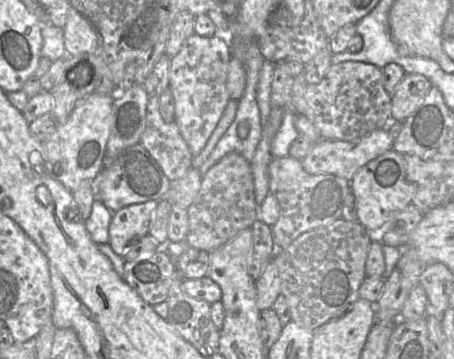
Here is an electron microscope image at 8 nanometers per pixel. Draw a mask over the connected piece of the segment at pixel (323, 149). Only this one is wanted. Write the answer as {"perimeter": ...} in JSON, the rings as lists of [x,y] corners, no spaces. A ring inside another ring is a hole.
{"perimeter":[[[386,128],[377,129],[354,141],[321,139],[301,160],[303,169],[311,175],[332,174],[351,182],[354,175],[370,161],[393,149],[394,137]]]}

